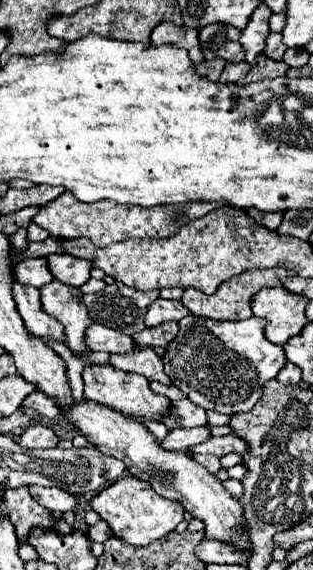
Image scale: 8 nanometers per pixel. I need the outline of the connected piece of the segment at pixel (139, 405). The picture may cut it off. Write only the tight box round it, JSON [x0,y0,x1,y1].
[83,365,169,419]

